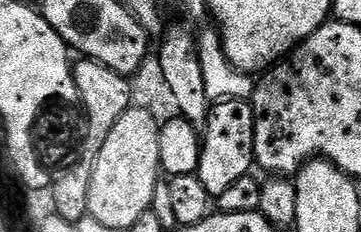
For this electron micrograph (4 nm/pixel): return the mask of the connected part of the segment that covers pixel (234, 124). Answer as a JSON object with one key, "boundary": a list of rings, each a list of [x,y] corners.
{"boundary":[[[248,100],[217,101],[210,108],[201,133],[201,158],[195,176],[215,199],[254,172],[255,115]]]}

